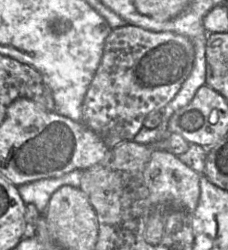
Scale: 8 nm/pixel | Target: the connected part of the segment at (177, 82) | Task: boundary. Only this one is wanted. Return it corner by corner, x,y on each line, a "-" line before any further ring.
134,25
112,29
107,36
102,58
82,103
82,120
108,148
134,141
146,117
162,109
175,97
194,64
194,47
189,38
173,32
154,32

